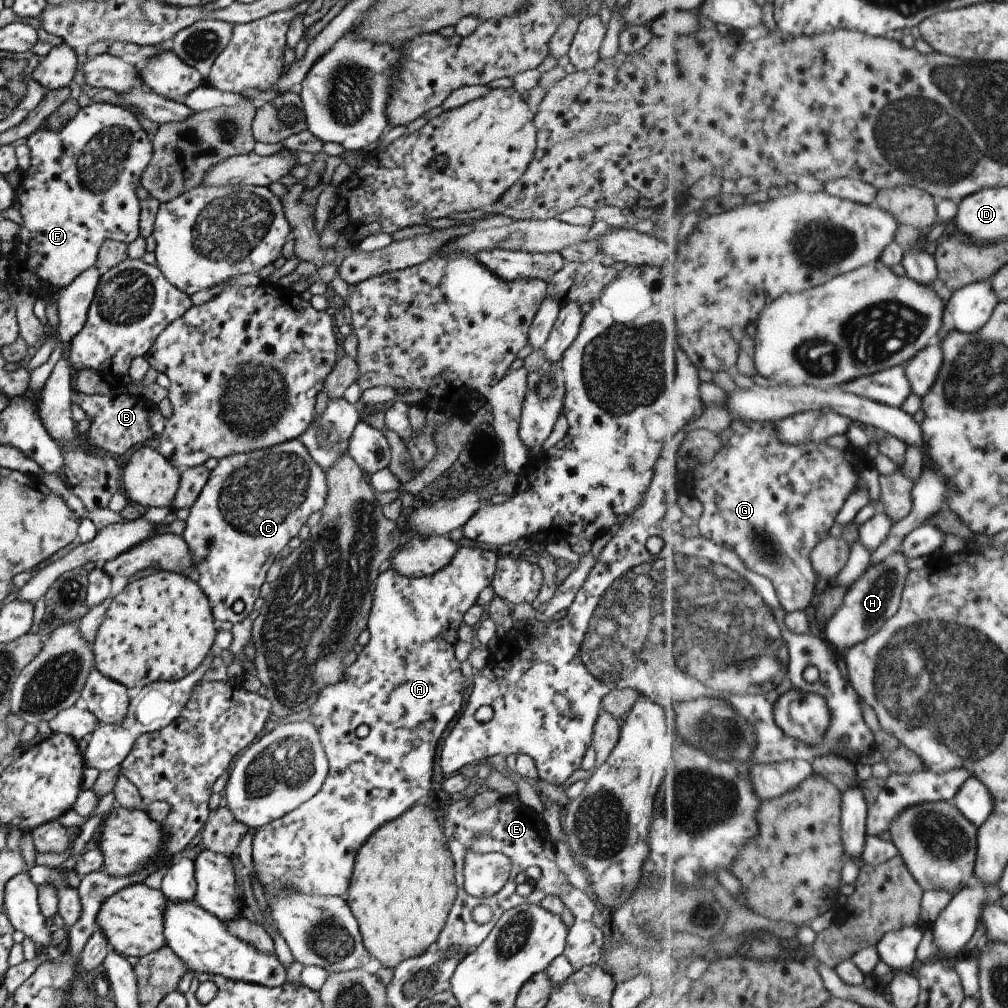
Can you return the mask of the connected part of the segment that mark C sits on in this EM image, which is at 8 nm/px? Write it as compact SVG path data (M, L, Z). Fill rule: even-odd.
M298 438L275 444L268 449L237 453L217 459L216 466L209 471L195 502L188 508L186 527L181 535L196 568L195 581L207 597L212 616L217 621L227 620L235 624L247 617L253 609L259 586L265 582L265 572L273 564L275 555L296 536L312 512L321 510L326 492L324 469L309 456ZM235 600L241 600L244 604L243 610L239 613L231 609Z

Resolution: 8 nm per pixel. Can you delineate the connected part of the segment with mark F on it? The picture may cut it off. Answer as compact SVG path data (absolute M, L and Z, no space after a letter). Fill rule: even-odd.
M92 103L86 107L80 108L77 114L64 127L57 132L53 132L45 127L37 129L33 134L30 134L23 143L27 146L30 152L30 163L26 170L21 172L21 183L15 189L15 205L18 207L19 214L23 218L23 223L19 225L19 232L15 240L12 252L8 255L9 278L13 278L15 282L21 282L27 290L31 287L40 285L43 282L45 286L55 286L55 288L63 288L72 280L80 275L86 268L94 266L99 245L107 239L117 241L128 245L133 242L138 236L138 220L139 220L139 200L135 197L134 187L138 184L140 174L143 172L145 165L149 162L152 155L152 144L147 137L147 134L141 129L139 122L135 116L126 108L112 105L109 103Z

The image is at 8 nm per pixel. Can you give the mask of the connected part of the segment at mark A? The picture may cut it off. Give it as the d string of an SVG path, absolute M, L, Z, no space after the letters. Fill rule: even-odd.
M459 547L457 548L456 553L453 553L452 559L449 561L449 564L446 564L443 568L441 568L441 570L438 570L437 572L430 574L429 576L407 578L398 575L396 572L393 572L390 568L388 568L383 573L379 573L377 575L372 592L372 603L366 620L365 629L367 629L367 632L369 632L369 640L367 644L365 644L365 646L361 648L361 651L358 654L356 654L356 658L354 662L351 663L350 666L344 668L342 679L339 682L336 682L335 684L323 687L318 692L317 698L313 701L313 704L308 708L309 716L306 718L306 720L309 721L315 727L315 730L317 730L319 742L321 743L328 764L328 771L327 771L327 776L325 777L325 781L323 781L323 784L320 786L320 789L310 798L310 800L306 800L305 802L302 802L297 808L290 810L288 813L285 813L283 816L273 819L271 822L268 822L267 824L264 824L263 826L260 826L259 828L256 828L254 830L255 834L252 840L252 849L251 849L251 858L252 858L251 868L253 870L253 874L255 875L255 880L257 880L259 886L262 886L262 888L264 889L265 899L267 897L272 896L273 888L275 888L277 891L279 891L280 889L282 889L283 891L299 890L305 894L315 895L319 897L344 897L351 878L352 864L354 861L355 853L357 852L359 846L363 844L363 841L367 839L368 836L371 835L376 828L379 828L384 822L396 819L397 816L399 816L404 810L407 810L410 806L413 806L415 803L423 801L425 799L425 797L427 796L427 792L429 792L429 789L432 787L429 783L431 782L431 768L433 768L433 756L435 756L435 746L437 746L437 740L439 740L439 736L443 734L443 730L445 730L445 726L447 726L447 722L451 722L451 720L453 720L453 716L457 716L459 714L459 710L462 709L468 691L463 687L463 676L459 671L459 662L454 657L454 646L458 641L457 630L459 630L459 626L461 626L461 622L463 622L462 621L463 614L465 614L465 612L467 612L467 609L474 604L477 595L479 594L479 592L481 592L481 589L485 588L487 585L490 584L490 580L492 579L494 573L496 558L497 558L497 552L492 553L491 551L481 551L478 548L476 549L471 547ZM359 724L367 724L368 726L368 734L363 738L355 737L355 728L357 728Z

